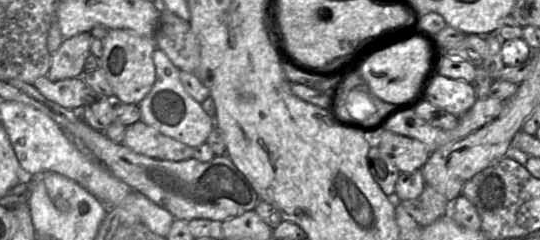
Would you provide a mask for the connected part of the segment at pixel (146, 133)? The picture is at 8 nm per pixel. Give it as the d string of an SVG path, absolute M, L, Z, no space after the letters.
M141 120L126 127L123 144L133 152L147 157L183 161L193 157L193 148L161 134Z

